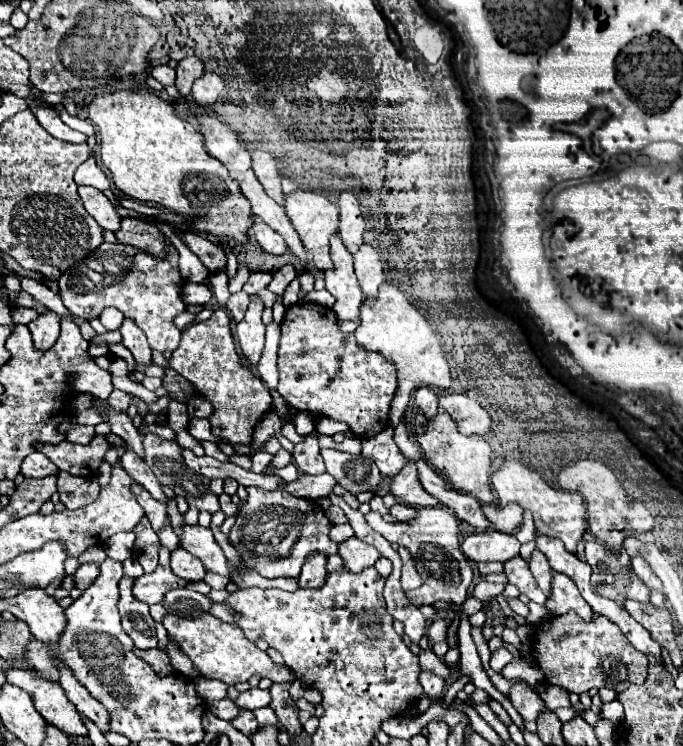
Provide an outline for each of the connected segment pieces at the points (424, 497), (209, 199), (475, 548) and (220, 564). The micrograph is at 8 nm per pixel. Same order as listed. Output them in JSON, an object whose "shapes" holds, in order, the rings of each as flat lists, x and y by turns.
{"shapes":[[[410,452,406,454,406,458,410,460,400,474,396,474,396,478,392,480,390,492,404,504,410,504,414,508,430,508,430,506,442,506,434,496,430,496,428,492,424,492,420,480,418,480,418,468,416,468,416,460,422,458,422,452]],[[144,88,138,92,118,90,114,94,96,96,88,104,88,118,98,126,100,132,100,162,112,172,116,188,122,190,128,198,156,202,168,210,178,210,178,214,204,220,206,224,198,224,200,232,234,238,238,242,248,238,248,230,252,228,250,202,242,196,238,184,228,176,228,170,206,152,202,134,196,132,190,122,180,120,174,114,172,104,152,92,146,92]],[[474,532,464,538,462,550,472,562,506,562,520,552,520,542,512,534]],[[182,524,180,546,184,546,184,550,188,550,196,558,200,558,200,562,204,564,206,570,222,574,222,576,230,576,228,568,226,568,224,552,208,528,202,528,200,524,194,524,194,526]]]}

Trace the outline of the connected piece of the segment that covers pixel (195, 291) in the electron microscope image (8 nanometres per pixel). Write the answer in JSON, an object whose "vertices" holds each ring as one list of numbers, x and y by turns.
{"vertices":[[186,282,184,288,182,288,182,300,184,304,202,304,206,306,212,298,212,292,206,284,192,284,192,282]]}

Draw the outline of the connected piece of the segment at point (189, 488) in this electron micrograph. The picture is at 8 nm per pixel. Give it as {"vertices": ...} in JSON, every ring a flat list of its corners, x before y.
{"vertices":[[148,432,146,438,144,438,144,452,146,452,146,464,152,468,152,472,154,472,156,478,160,480,160,484,162,484,162,486,168,484,168,486,174,490,176,496,186,496,188,506,196,506,200,512,206,510,206,512,210,512,210,514,214,514,214,512,220,510,220,506,218,506,218,496,214,496,214,494,210,492,210,488,208,488,208,482,210,482,210,480,208,480,206,476,194,472,192,468,188,468,188,466,184,464,182,450,180,450,180,446,178,446,176,442,162,440,162,438,158,438,156,434]]}

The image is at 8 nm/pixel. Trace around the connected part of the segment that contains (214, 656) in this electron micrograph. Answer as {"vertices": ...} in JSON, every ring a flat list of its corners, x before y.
{"vertices":[[202,614,194,620,166,616,162,624,168,630,168,634,178,642,182,652,186,652,190,656,194,666,206,678,222,680,228,686,238,684,238,682,248,682,248,678,254,674,270,678,272,682,292,682,294,680,292,670,288,670,284,666,276,666,266,652,262,652,256,644,252,644,250,640,244,638,244,632,236,624,226,624,218,618,214,618,212,614]]}

